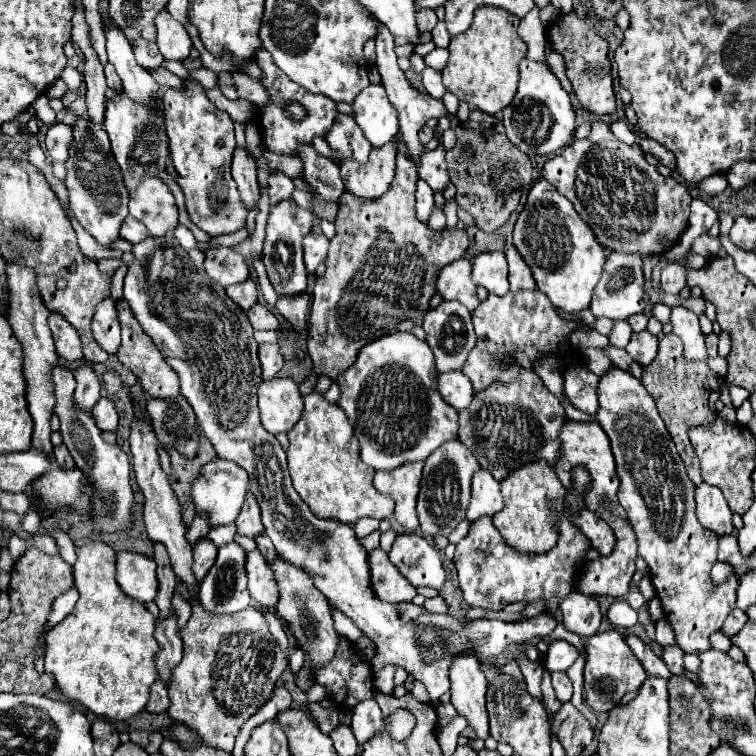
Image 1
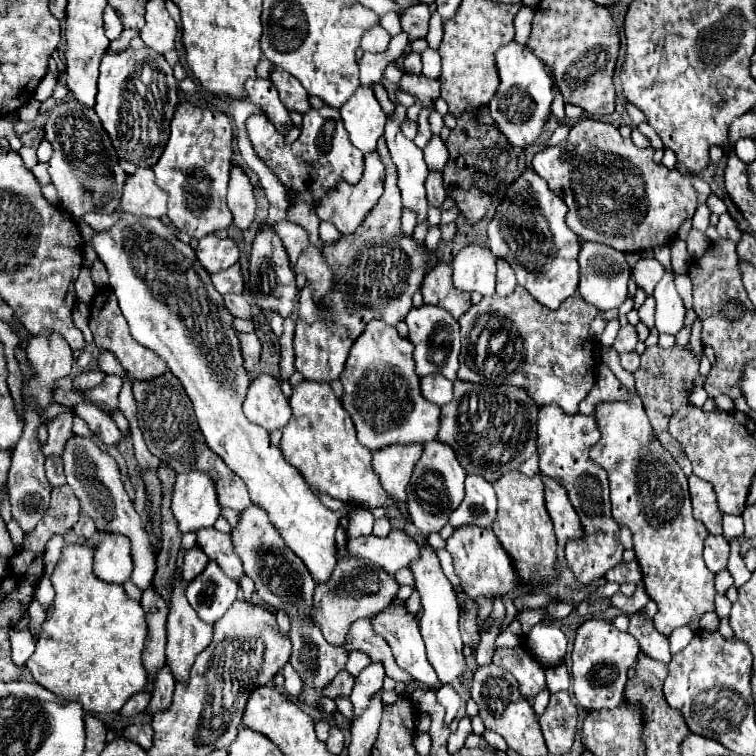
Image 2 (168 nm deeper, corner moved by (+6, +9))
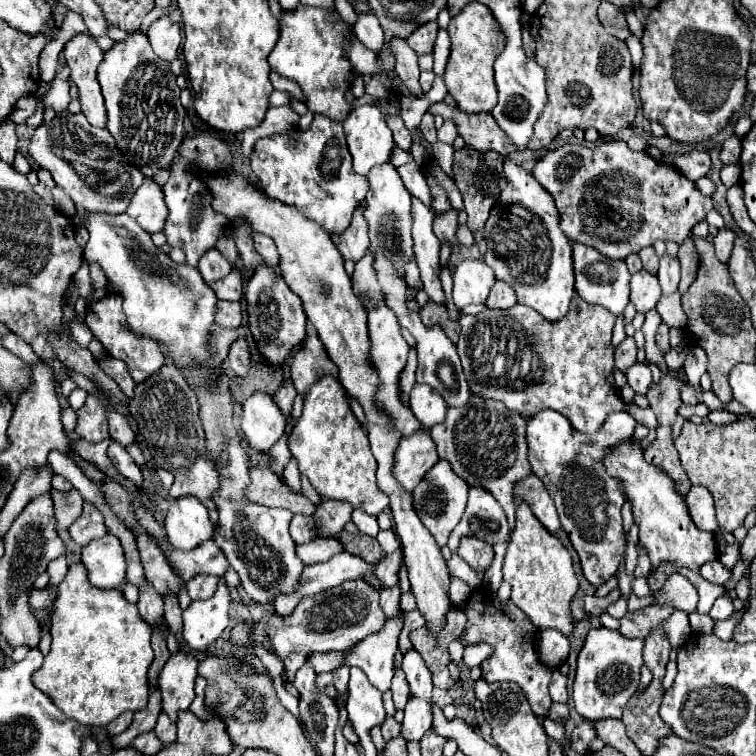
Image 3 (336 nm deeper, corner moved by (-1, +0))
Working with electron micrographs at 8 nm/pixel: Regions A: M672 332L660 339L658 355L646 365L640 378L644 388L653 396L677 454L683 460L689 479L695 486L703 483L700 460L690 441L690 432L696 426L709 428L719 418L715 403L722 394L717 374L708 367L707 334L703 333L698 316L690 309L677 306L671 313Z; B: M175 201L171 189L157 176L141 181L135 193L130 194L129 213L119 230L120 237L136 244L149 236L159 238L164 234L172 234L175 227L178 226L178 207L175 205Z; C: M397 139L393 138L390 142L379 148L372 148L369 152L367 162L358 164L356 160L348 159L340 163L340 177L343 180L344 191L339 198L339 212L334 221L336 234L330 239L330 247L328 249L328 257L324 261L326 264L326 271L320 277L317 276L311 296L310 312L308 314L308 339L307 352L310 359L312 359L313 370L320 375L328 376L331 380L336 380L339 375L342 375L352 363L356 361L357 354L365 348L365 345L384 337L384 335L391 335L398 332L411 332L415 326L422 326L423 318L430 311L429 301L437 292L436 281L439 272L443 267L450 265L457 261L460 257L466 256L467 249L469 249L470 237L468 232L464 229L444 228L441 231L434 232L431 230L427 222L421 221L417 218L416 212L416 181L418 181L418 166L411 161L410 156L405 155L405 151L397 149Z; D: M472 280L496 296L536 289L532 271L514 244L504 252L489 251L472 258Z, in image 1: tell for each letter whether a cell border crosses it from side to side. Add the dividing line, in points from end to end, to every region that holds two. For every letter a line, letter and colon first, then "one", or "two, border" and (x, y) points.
A: two, border (672, 332), (679, 337), (683, 347), (682, 356), (686, 360), (705, 362)
B: two, border (128, 214), (140, 220), (150, 235)
C: two, border (397, 149), (394, 174), (389, 187), (382, 195), (376, 199), (361, 199), (344, 190)
D: two, border (504, 251), (507, 271), (510, 291)

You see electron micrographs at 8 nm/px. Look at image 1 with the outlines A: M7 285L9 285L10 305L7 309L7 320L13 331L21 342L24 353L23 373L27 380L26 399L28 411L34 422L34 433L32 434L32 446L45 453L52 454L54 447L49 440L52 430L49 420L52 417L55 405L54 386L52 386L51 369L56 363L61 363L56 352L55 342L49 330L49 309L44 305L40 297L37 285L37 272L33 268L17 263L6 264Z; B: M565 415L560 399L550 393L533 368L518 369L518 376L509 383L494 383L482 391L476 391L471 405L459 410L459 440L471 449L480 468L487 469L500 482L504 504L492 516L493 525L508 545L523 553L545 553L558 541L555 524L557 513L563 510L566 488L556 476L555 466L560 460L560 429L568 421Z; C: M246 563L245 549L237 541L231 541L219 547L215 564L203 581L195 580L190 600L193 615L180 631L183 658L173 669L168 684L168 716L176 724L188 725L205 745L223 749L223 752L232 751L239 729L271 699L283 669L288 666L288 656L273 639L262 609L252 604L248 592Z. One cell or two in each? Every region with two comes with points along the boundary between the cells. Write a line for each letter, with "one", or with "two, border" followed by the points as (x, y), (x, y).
A: one
B: two, border (554, 466), (543, 459), (533, 460), (530, 463), (522, 464), (515, 468), (500, 482)
C: two, border (200, 581), (198, 598), (208, 611), (235, 612), (251, 604)

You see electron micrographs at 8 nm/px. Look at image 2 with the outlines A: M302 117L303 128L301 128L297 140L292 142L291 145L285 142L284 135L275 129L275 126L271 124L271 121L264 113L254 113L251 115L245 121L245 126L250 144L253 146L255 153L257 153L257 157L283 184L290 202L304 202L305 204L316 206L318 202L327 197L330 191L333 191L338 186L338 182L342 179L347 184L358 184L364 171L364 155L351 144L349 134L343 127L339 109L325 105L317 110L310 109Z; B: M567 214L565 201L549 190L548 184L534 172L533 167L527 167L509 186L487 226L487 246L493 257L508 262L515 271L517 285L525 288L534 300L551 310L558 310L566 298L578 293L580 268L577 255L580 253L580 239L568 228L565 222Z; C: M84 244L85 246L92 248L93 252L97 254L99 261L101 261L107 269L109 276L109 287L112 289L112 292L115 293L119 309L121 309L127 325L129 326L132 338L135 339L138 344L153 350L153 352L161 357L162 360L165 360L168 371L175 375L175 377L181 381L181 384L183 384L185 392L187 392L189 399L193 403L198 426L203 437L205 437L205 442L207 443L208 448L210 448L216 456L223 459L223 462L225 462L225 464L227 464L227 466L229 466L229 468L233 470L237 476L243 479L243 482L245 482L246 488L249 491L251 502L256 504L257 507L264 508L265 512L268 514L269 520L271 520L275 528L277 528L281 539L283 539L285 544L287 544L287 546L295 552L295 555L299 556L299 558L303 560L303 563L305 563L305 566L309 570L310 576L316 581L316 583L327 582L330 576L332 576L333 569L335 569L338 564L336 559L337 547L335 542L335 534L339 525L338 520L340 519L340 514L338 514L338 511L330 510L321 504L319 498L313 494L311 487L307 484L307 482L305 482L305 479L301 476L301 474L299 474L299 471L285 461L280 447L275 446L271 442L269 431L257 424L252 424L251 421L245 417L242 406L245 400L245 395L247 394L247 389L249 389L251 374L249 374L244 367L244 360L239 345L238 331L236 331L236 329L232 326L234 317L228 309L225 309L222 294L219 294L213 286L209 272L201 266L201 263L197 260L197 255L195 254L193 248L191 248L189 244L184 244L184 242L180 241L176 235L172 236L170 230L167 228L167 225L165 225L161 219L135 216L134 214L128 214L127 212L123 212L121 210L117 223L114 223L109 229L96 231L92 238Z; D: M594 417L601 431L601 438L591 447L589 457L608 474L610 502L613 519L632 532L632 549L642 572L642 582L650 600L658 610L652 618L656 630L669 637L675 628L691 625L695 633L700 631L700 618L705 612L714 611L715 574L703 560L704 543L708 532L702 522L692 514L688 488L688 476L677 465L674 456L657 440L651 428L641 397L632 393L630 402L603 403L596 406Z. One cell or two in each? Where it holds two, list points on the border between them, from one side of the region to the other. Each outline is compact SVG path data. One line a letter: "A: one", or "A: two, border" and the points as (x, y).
A: one
B: one
C: one
D: one

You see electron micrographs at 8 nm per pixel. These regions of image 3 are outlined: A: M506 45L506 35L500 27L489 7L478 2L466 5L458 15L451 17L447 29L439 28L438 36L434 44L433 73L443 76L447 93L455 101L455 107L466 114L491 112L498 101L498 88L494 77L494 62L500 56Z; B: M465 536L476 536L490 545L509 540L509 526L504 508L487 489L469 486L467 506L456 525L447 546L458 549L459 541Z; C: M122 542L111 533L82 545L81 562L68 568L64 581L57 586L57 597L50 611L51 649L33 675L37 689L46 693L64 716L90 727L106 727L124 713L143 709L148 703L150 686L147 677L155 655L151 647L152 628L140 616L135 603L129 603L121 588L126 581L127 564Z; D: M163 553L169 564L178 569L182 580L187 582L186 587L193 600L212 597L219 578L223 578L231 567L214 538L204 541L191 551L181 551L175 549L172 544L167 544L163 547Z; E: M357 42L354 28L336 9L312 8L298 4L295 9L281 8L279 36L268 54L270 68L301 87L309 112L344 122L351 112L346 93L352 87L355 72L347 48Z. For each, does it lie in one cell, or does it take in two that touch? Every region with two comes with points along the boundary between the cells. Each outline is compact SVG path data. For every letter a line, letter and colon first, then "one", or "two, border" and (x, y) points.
A: two, border (447, 29), (450, 39), (450, 52), (443, 75)
B: one
C: two, border (80, 562), (85, 566), (87, 578), (95, 586), (106, 589), (118, 588), (120, 590)
D: two, border (218, 578), (214, 575), (200, 572), (192, 576), (187, 582)
E: one

